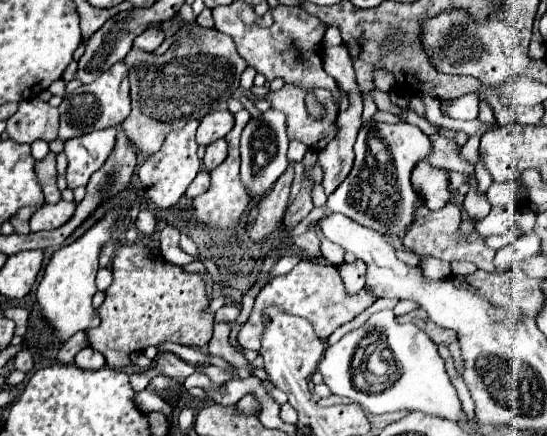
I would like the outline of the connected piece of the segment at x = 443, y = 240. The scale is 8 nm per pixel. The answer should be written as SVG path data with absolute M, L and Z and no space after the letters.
M448 203L446 207L438 209L438 211L430 211L428 207L420 205L414 213L414 221L412 225L408 227L408 231L404 233L402 237L402 243L420 253L420 255L432 255L432 257L438 257L442 261L472 261L478 269L484 269L484 271L494 271L494 251L488 249L484 245L484 239L480 239L476 233L470 235L470 239L466 241L462 235L460 235L460 209L452 203Z

